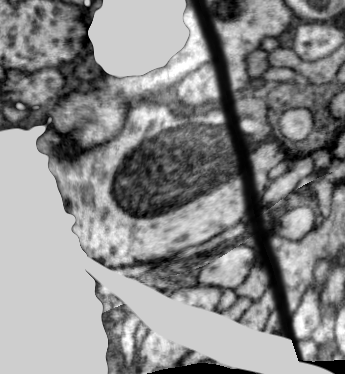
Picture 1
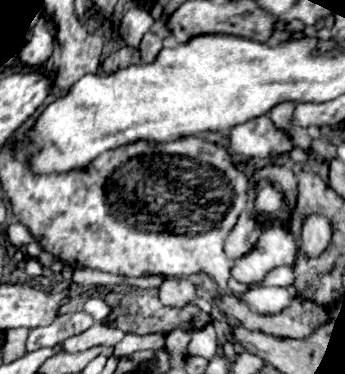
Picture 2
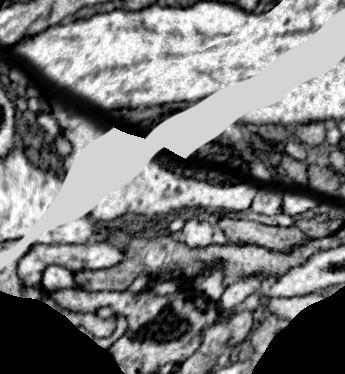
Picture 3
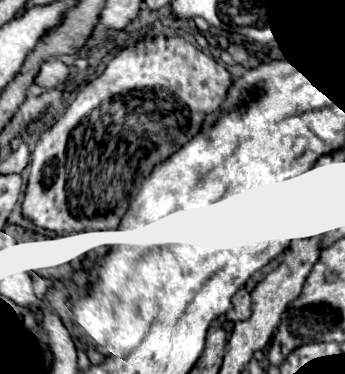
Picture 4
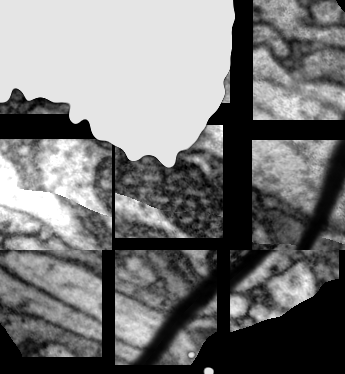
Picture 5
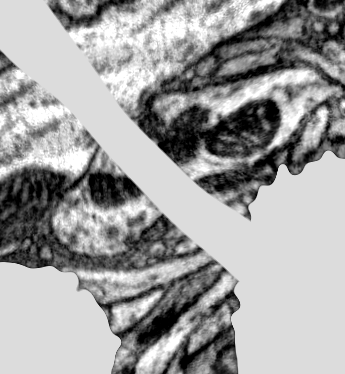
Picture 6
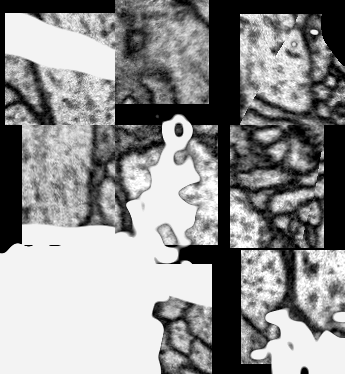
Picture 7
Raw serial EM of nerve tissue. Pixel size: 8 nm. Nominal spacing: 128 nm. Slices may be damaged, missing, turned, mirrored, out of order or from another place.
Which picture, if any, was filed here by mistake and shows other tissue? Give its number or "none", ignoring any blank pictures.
7

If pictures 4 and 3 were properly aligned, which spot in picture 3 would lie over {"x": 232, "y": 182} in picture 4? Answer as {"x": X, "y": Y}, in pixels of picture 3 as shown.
{"x": 72, "y": 67}

